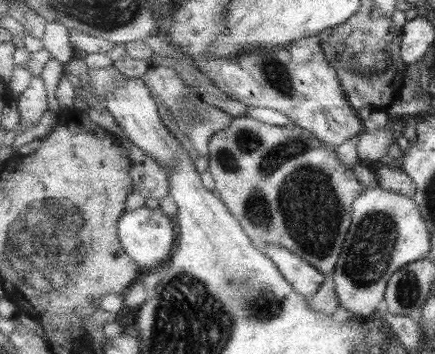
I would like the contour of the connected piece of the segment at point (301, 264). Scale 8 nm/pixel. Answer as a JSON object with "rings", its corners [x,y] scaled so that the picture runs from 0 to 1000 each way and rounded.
{"rings":[[[614,692],[609,718],[634,743],[680,822],[708,845],[720,839],[752,785],[729,754],[708,743],[708,734],[644,692]]]}

